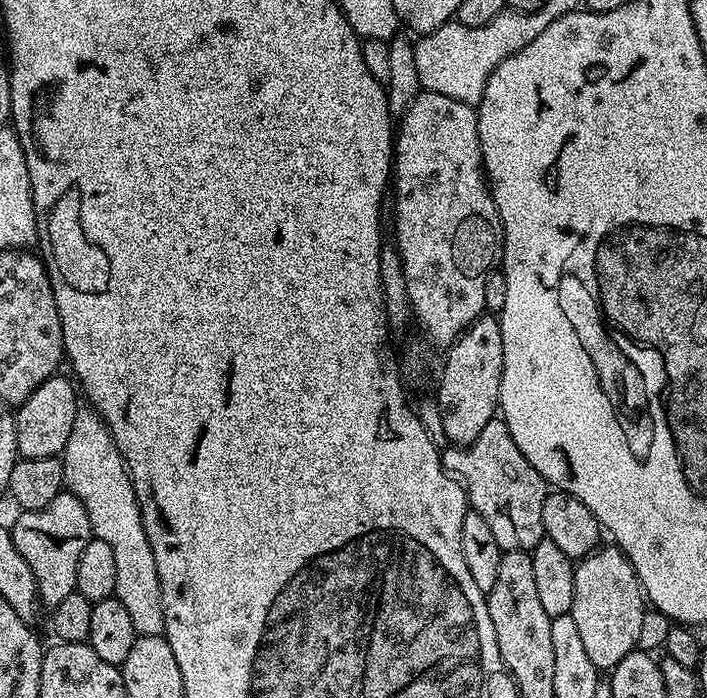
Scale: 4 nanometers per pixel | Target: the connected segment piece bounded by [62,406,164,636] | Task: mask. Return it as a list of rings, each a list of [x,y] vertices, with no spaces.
[[[84,406],[77,411],[62,459],[65,489],[74,493],[78,502],[86,506],[86,518],[90,518],[93,537],[107,542],[110,550],[114,550],[114,562],[118,565],[115,599],[126,606],[137,636],[163,636],[164,615],[158,566],[154,566],[154,550],[150,550],[150,542],[142,526],[142,514],[128,465],[104,419],[91,407]]]

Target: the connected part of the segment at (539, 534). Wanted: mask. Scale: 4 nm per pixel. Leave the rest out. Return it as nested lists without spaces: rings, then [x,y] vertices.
[[[503,418],[486,422],[482,434],[478,434],[472,444],[445,447],[440,461],[446,471],[464,485],[471,511],[482,514],[494,534],[494,542],[498,542],[504,552],[531,553],[532,548],[545,539],[542,506],[550,485],[530,466],[526,454],[518,450],[518,442],[514,442]]]

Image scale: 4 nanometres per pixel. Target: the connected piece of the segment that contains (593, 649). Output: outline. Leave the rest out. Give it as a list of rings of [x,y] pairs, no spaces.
[[[597,547],[591,556],[585,556],[576,564],[574,602],[570,613],[578,625],[578,635],[582,637],[586,655],[597,670],[614,669],[626,654],[637,651],[639,644],[636,643],[644,632],[646,609],[646,597],[632,563],[619,548],[604,547]]]

